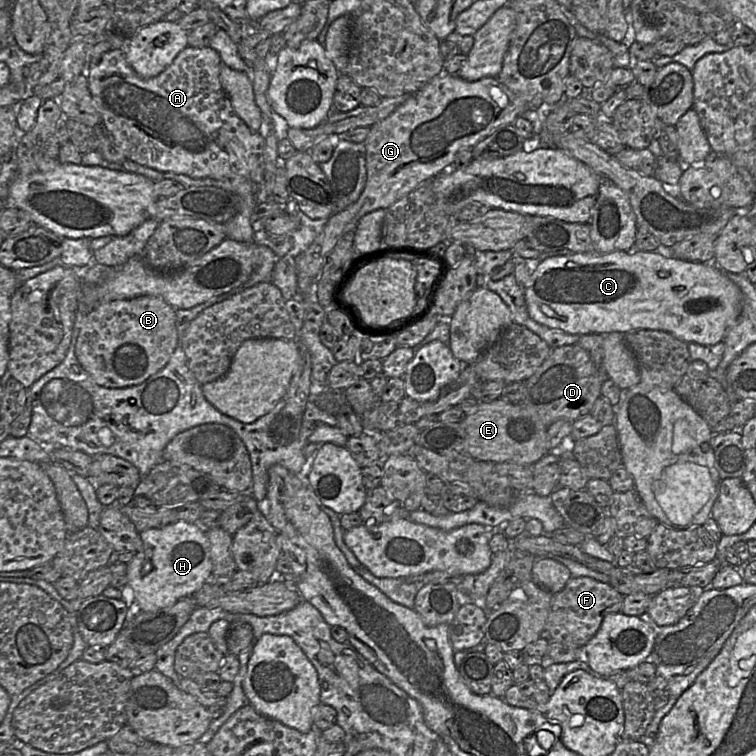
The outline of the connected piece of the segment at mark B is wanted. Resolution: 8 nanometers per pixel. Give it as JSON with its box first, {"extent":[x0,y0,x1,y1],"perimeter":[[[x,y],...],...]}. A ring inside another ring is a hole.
{"extent":[75,296,177,388],"perimeter":[[[156,296],[101,303],[85,317],[75,345],[76,357],[96,384],[105,388],[138,385],[161,370],[177,346],[175,309]]]}

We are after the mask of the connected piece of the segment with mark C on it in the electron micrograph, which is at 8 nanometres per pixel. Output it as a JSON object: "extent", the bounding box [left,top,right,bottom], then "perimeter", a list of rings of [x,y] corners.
{"extent":[524,251,743,345],"perimeter":[[[626,251],[575,253],[553,256],[541,261],[531,274],[524,290],[527,310],[536,322],[570,334],[628,333],[637,329],[668,332],[686,343],[715,345],[725,338],[728,329],[740,316],[743,295],[740,288],[717,264],[667,258],[658,252],[630,255]]]}

